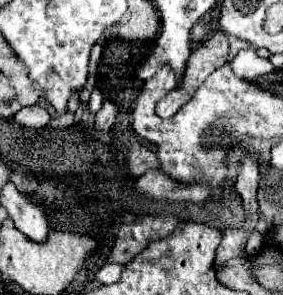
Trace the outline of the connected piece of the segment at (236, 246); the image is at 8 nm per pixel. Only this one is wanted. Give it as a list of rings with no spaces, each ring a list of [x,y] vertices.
[[[228,227],[228,229],[224,231],[222,243],[220,243],[218,249],[216,249],[216,263],[214,263],[216,271],[220,271],[228,259],[238,257],[238,255],[244,251],[246,241],[248,241],[248,231],[246,231],[246,229]]]

